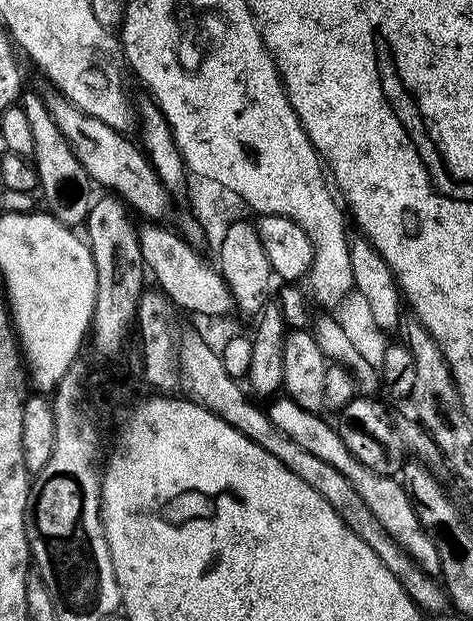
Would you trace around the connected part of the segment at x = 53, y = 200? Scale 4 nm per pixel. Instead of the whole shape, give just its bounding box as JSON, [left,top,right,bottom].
[20,90,92,228]

